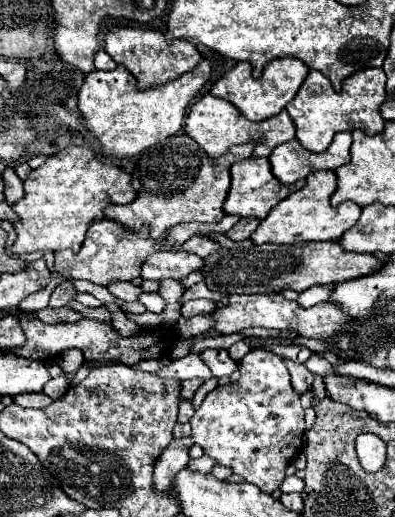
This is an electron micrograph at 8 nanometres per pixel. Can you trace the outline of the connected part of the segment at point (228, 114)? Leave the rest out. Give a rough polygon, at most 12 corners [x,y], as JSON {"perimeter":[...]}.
{"perimeter":[[206,94],[184,132],[210,158],[256,142],[270,156],[294,138],[286,110],[252,122],[232,102]]}

